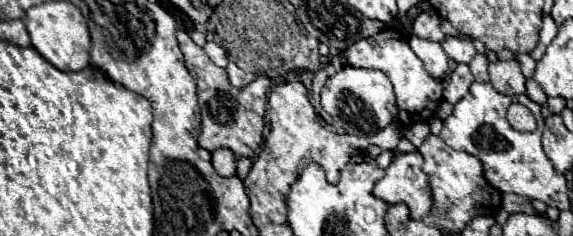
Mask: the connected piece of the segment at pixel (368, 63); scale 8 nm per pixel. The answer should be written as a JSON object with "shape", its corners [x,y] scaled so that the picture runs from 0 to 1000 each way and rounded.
{"shape":[[[670,123],[646,165],[632,165],[625,182],[611,191],[604,216],[597,216],[597,242],[600,242],[604,275],[611,275],[611,284],[649,284],[649,292],[667,301],[688,360],[695,453],[712,479],[733,479],[736,462],[761,462],[771,436],[775,352],[785,326],[785,309],[778,301],[778,326],[771,343],[754,335],[743,309],[740,267],[716,208],[712,165],[698,140],[681,140],[681,123]]]}

